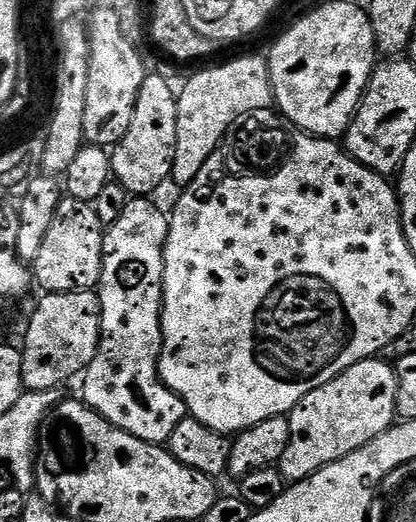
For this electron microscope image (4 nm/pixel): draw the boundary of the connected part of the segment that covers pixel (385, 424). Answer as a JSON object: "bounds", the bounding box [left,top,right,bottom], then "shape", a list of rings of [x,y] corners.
{"bounds":[279,357,397,483],"shape":[[[380,357],[364,358],[335,380],[315,388],[288,414],[291,440],[283,448],[279,469],[286,483],[302,482],[327,464],[363,448],[394,425],[397,414],[397,371]]]}

